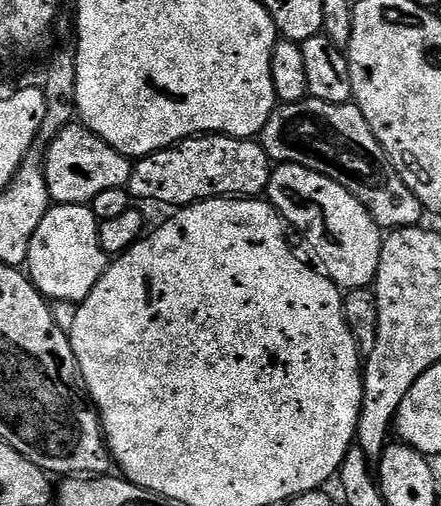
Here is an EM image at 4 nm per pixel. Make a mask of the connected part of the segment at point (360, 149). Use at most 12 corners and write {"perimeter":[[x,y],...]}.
{"perimeter":[[280,104],[265,123],[275,163],[345,187],[380,230],[425,210],[358,105]]}

